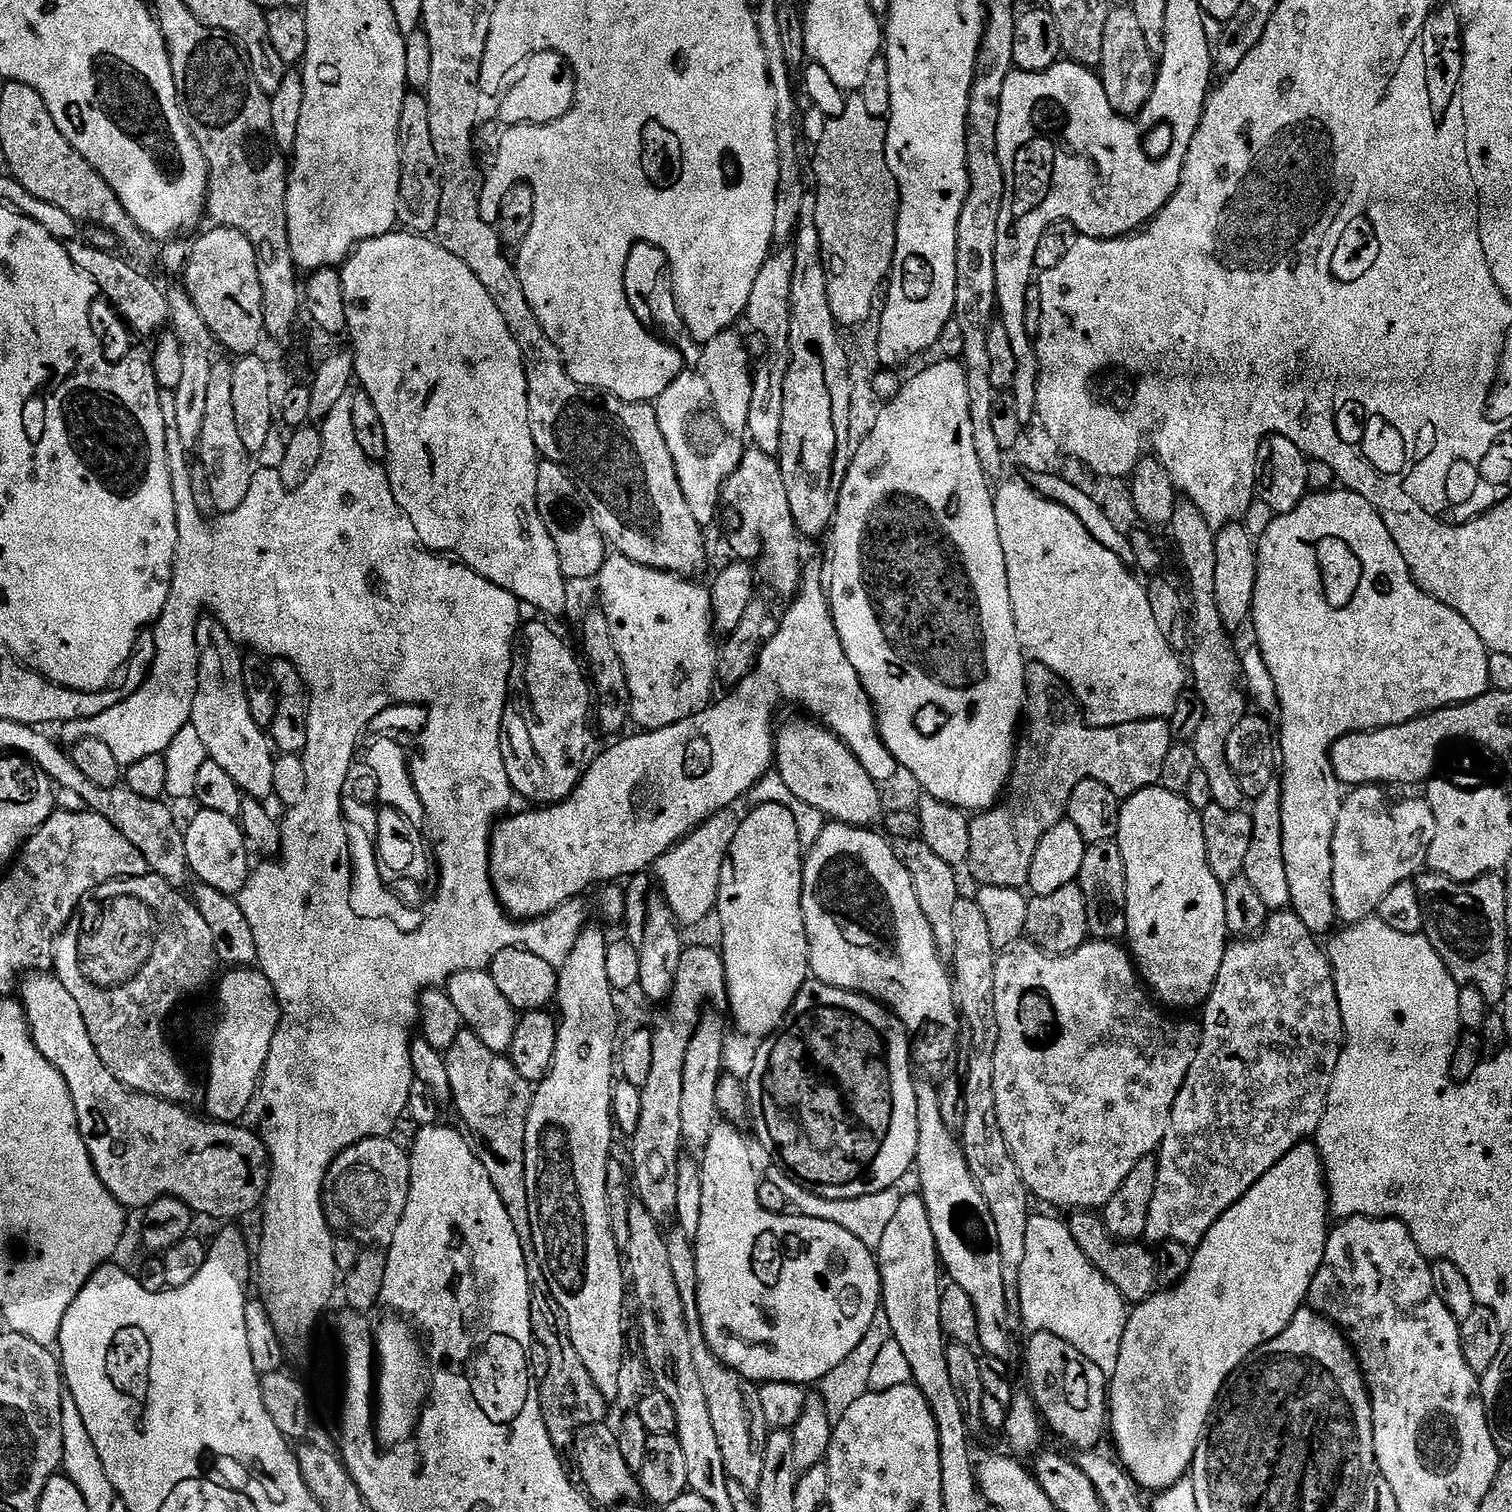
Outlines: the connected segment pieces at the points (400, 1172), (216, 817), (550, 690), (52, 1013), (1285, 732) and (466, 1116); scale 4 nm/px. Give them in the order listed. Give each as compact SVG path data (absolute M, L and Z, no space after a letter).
M376 1136L372 1140L363 1140L358 1142L354 1146L350 1146L342 1154L338 1154L338 1158L334 1158L334 1162L330 1166L330 1170L326 1174L324 1179L324 1212L328 1216L328 1223L332 1225L333 1229L340 1234L348 1234L353 1230L352 1224L356 1227L355 1235L364 1242L375 1242L380 1246L387 1246L391 1244L394 1238L394 1230L398 1230L398 1222L402 1222L402 1214L406 1210L406 1202L408 1201L408 1195L410 1194L410 1178L412 1177L412 1162L407 1151L404 1152L398 1145L392 1141L392 1138L385 1138L382 1136Z
M199 809L197 813L184 830L186 858L191 875L199 883L209 884L214 886L214 890L235 897L243 890L250 875L250 853L244 833L233 817L204 809Z
M527 624L519 629L512 654L508 705L504 708L500 745L513 793L517 797L525 796L533 800L533 805L547 806L562 803L572 794L584 774L584 755L588 752L588 724L590 728L590 709L594 704L594 696L590 691L589 677L578 656L576 661L575 654L568 649L567 642L548 624Z
M33 972L23 977L18 996L28 1015L28 1027L32 1029L32 1041L40 1053L66 1078L66 1084L74 1098L80 1133L92 1158L92 1165L100 1181L114 1194L126 1210L149 1208L158 1198L177 1196L192 1207L193 1213L213 1216L220 1222L236 1222L239 1216L252 1212L264 1203L264 1191L268 1188L270 1161L263 1139L239 1123L221 1124L211 1119L199 1120L188 1113L183 1104L175 1104L157 1096L147 1096L126 1087L110 1072L106 1062L98 1058L94 1042L90 1042L90 1030L78 1010L78 1002L62 986L55 974Z
M1344 486L1327 492L1312 492L1305 496L1296 509L1290 510L1289 513L1273 515L1271 519L1272 521L1265 526L1264 533L1259 533L1258 536L1256 589L1250 628L1256 631L1254 644L1260 648L1266 666L1269 667L1270 684L1271 687L1276 687L1276 700L1280 703L1280 720L1284 723L1280 732L1278 728L1278 752L1282 757L1282 836L1288 836L1288 844L1282 844L1282 858L1286 858L1286 879L1290 881L1290 908L1298 918L1302 918L1302 926L1306 926L1306 930L1320 938L1323 937L1323 932L1331 933L1332 923L1337 923L1338 920L1332 893L1332 847L1334 827L1337 826L1341 813L1344 790L1340 779L1334 774L1331 757L1333 746L1343 736L1405 724L1418 716L1427 716L1430 712L1450 708L1454 704L1465 704L1484 695L1490 688L1487 674L1490 653L1482 638L1478 638L1478 630L1474 630L1474 626L1470 626L1470 622L1466 622L1466 618L1462 618L1458 610L1438 602L1417 586L1406 566L1406 558L1402 558L1402 550L1398 550L1394 538L1390 538L1390 530L1386 530L1386 522L1382 522L1378 510L1370 506L1370 502L1362 498L1362 494L1349 492Z
M467 1030L460 1031L458 1038L454 1038L444 1061L446 1074L450 1074L454 1109L464 1119L463 1127L474 1141L476 1157L482 1166L486 1166L486 1174L490 1174L490 1182L494 1182L494 1190L498 1190L498 1198L502 1198L502 1206L506 1206L506 1214L510 1214L510 1222L514 1222L514 1230L518 1230L518 1238L522 1242L528 1280L532 1284L532 1335L535 1343L539 1347L541 1344L548 1355L548 1373L538 1384L542 1418L546 1422L546 1430L550 1430L550 1442L554 1442L558 1449L571 1449L582 1429L605 1419L606 1401L598 1386L594 1386L594 1378L590 1378L586 1366L582 1366L582 1358L578 1358L574 1342L570 1342L564 1311L562 1306L558 1306L558 1298L554 1298L554 1290L550 1290L550 1282L546 1282L540 1254L534 1246L526 1186L526 1122L534 1088L530 1081L518 1074L507 1055L490 1050L482 1038Z

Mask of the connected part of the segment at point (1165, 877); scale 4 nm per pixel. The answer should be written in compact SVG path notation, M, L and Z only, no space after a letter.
M1159 786L1142 789L1121 803L1120 825L1116 831L1115 841L1122 850L1122 862L1126 862L1126 922L1128 923L1126 929L1128 941L1126 941L1126 944L1130 949L1133 961L1138 965L1143 983L1151 989L1155 999L1169 1009L1196 1007L1196 1009L1199 1009L1207 1001L1208 995L1212 993L1212 988L1216 985L1218 970L1222 970L1222 958L1226 954L1230 943L1230 933L1226 926L1224 885L1218 882L1218 878L1214 878L1214 874L1210 870L1210 862L1206 858L1206 838L1204 837L1204 821L1201 813L1196 811L1184 794L1171 792Z

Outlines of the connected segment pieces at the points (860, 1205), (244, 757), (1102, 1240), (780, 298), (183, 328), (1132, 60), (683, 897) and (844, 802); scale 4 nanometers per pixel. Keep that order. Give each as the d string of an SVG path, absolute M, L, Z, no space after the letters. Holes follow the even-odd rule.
M774 1168L774 1171L769 1172L768 1178L783 1191L789 1207L799 1215L818 1218L822 1221L832 1221L835 1225L842 1226L844 1230L849 1231L872 1251L875 1251L879 1243L882 1242L883 1232L886 1231L887 1224L894 1218L902 1195L901 1191L895 1188L880 1191L878 1194L863 1195L861 1198L824 1199L820 1195L813 1194L799 1181L793 1180L791 1175L788 1175L783 1169Z
M201 618L196 623L196 645L200 647L201 659L219 660L205 661L198 670L198 690L194 694L190 723L202 737L209 760L218 762L218 766L222 766L222 770L234 778L245 797L261 802L271 801L274 796L274 766L277 757L265 729L260 728L258 722L254 722L254 714L250 714L241 645L232 639L222 622L215 618Z
M1080 1210L1075 1213L1073 1220L1067 1221L1068 1229L1072 1231L1074 1242L1078 1242L1078 1250L1090 1258L1095 1266L1111 1284L1124 1295L1129 1305L1135 1306L1151 1298L1157 1291L1156 1252L1151 1247L1140 1242L1117 1243L1108 1233L1103 1219L1095 1211ZM1144 1247L1144 1248L1143 1248Z
M776 250L769 255L768 261L758 270L758 278L754 278L754 290L750 290L750 302L746 313L746 321L753 333L760 333L765 338L767 351L755 365L752 373L752 397L750 398L750 418L748 419L747 439L766 454L779 457L782 442L782 390L786 390L786 374L790 370L790 318L792 317L792 287L794 286L795 255L788 250Z
M184 287L168 288L168 318L171 327L180 342L182 354L182 378L174 389L174 418L178 422L178 431L182 433L182 442L192 450L200 443L202 434L202 421L206 418L206 390L210 386L210 370L214 363L212 355L218 352L218 345L210 326L206 326L206 318L198 312L198 306L190 298Z
M1128 6L1113 7L1106 18L1106 35L1102 38L1102 62L1098 69L1106 98L1110 98L1110 106L1114 106L1120 116L1135 118L1144 109L1154 90L1157 71L1157 57L1152 56L1146 46L1137 15Z
M732 808L715 812L710 819L704 820L695 831L669 849L666 855L660 856L654 865L654 873L656 872L662 886L661 893L670 906L671 912L675 914L677 921L683 927L694 926L715 911L722 866L725 865L726 854L729 853L730 844L734 842L734 837L738 834L738 826L741 822L741 817L735 812L736 810Z
M792 720L784 729L777 731L774 736L774 768L780 771L779 783L790 789L790 794L806 806L814 806L829 821L837 824L853 824L856 828L872 828L881 823L885 815L884 804L880 801L881 785L866 774L862 762L829 728L819 722L808 720Z

